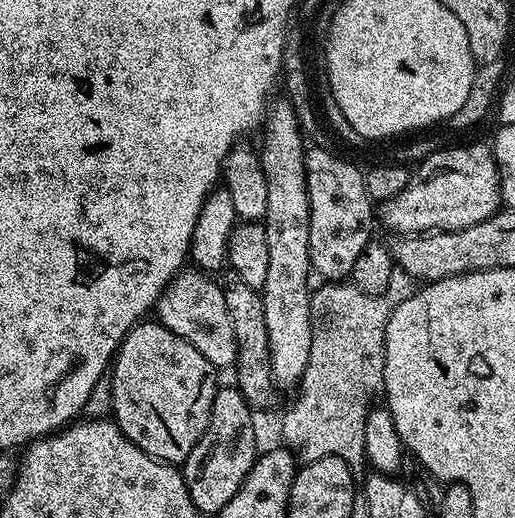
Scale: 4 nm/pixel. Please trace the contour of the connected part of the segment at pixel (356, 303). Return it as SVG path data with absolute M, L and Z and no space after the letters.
M395 270L392 281L383 295L360 293L350 281L326 281L323 287L315 286L310 296L311 316L323 319L326 324L314 333L312 353L302 374L298 400L290 407L290 412L282 419L282 439L289 450L302 463L311 463L320 457L335 455L355 469L367 466L366 419L375 402L374 394L384 388L384 357L386 356L386 330L393 311L415 290L415 280L400 270Z

